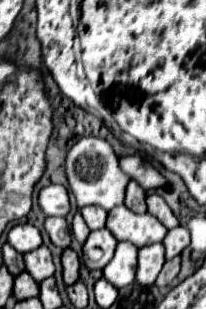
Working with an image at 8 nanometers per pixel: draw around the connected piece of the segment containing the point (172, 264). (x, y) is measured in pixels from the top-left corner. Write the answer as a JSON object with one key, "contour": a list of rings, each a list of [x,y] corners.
{"contour":[[[179,257],[169,259],[169,261],[163,265],[163,269],[161,269],[161,273],[159,273],[155,285],[157,285],[157,287],[165,287],[165,285],[169,285],[169,283],[177,277],[177,273],[179,273],[179,263],[181,263]]]}

